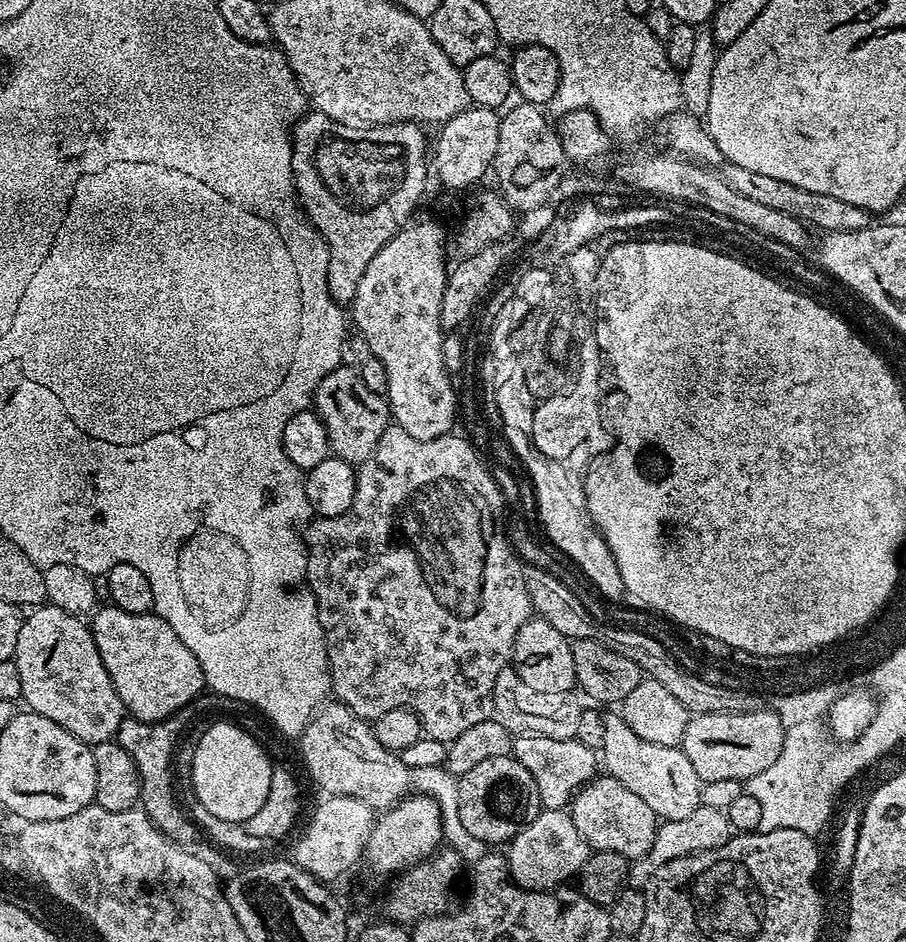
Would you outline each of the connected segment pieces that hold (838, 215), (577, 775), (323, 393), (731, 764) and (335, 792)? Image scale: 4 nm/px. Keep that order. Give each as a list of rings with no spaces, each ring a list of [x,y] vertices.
[[[725,163],[722,175],[728,185],[738,194],[746,194],[754,202],[762,202],[762,206],[771,206],[782,214],[790,214],[790,218],[798,218],[809,229],[820,228],[825,232],[849,232],[862,230],[874,223],[873,213],[862,206],[850,206],[850,202],[841,202],[831,194],[814,194],[814,190],[802,190],[802,186],[793,186],[790,182],[778,182],[778,178],[769,178],[766,174],[753,174],[737,164]]]
[[[517,736],[512,742],[511,755],[522,766],[526,766],[526,770],[530,770],[530,778],[534,778],[534,786],[538,786],[541,809],[567,809],[571,805],[572,797],[598,772],[597,753],[578,739],[559,740],[541,736]]]
[[[355,367],[335,368],[316,388],[314,411],[326,426],[329,449],[350,465],[358,466],[378,446],[378,438],[390,426],[390,409],[381,393],[362,382]]]
[[[779,711],[739,712],[738,714],[696,714],[689,719],[682,745],[690,766],[698,770],[701,781],[719,782],[725,778],[746,782],[751,776],[762,774],[766,766],[774,763],[774,758],[782,754],[782,742],[786,731],[785,721]]]
[[[325,703],[304,727],[304,731],[298,737],[298,743],[305,770],[312,775],[313,782],[328,796],[349,796],[361,800],[365,806],[373,810],[387,810],[399,804],[413,791],[410,768],[400,761],[397,753],[388,752],[382,746],[382,742],[374,738],[372,724],[369,721],[358,718],[342,703]]]

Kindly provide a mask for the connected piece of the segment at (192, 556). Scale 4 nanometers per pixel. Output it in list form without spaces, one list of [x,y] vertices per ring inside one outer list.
[[[196,524],[196,528],[180,540],[180,548],[176,548],[176,584],[180,584],[180,600],[184,600],[188,616],[200,624],[204,636],[212,636],[212,632],[232,632],[232,628],[244,620],[248,604],[252,604],[252,556],[248,556],[245,544],[240,544],[240,536],[232,536],[232,532],[224,532],[224,528],[212,528],[212,524]]]

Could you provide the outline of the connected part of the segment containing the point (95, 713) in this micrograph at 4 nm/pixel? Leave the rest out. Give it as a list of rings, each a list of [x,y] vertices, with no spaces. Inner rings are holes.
[[[49,602],[33,607],[29,612],[32,613],[24,616],[14,657],[18,674],[22,677],[23,703],[28,703],[25,705],[31,711],[42,714],[42,718],[58,722],[62,730],[70,730],[70,734],[84,744],[91,746],[113,739],[118,726],[126,718],[126,709],[118,698],[118,690],[114,690],[114,682],[110,682],[110,674],[106,674],[106,666],[102,666],[102,654],[98,654],[91,627],[79,615],[67,613]]]

